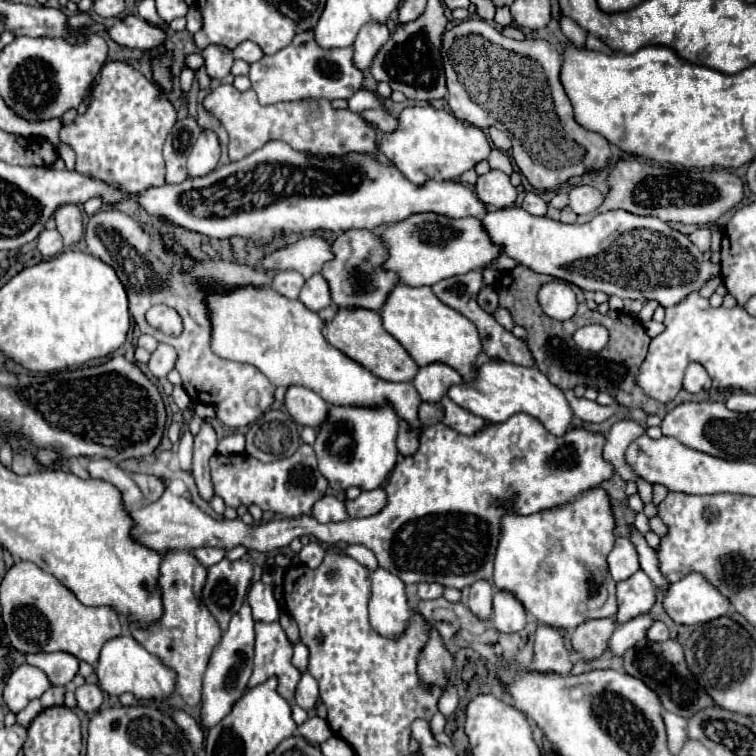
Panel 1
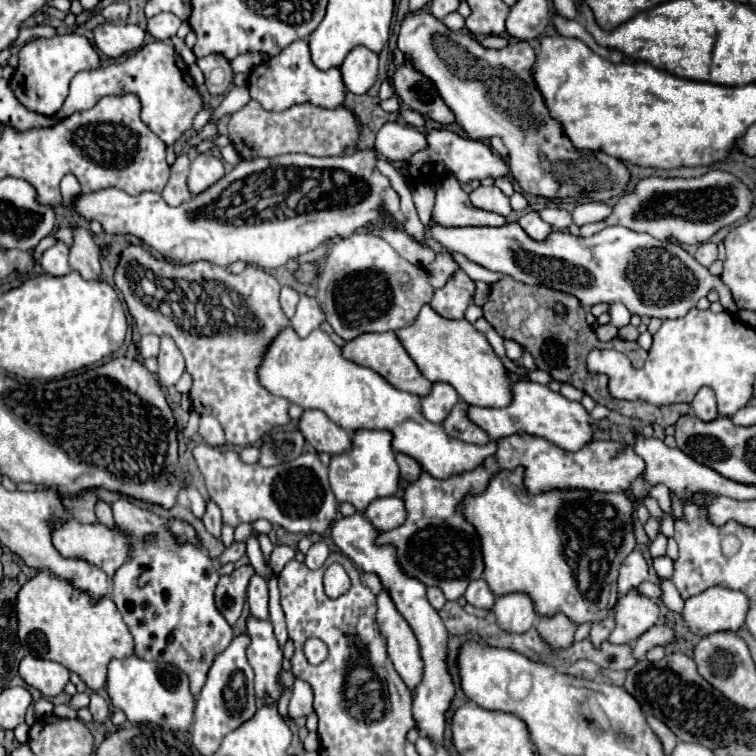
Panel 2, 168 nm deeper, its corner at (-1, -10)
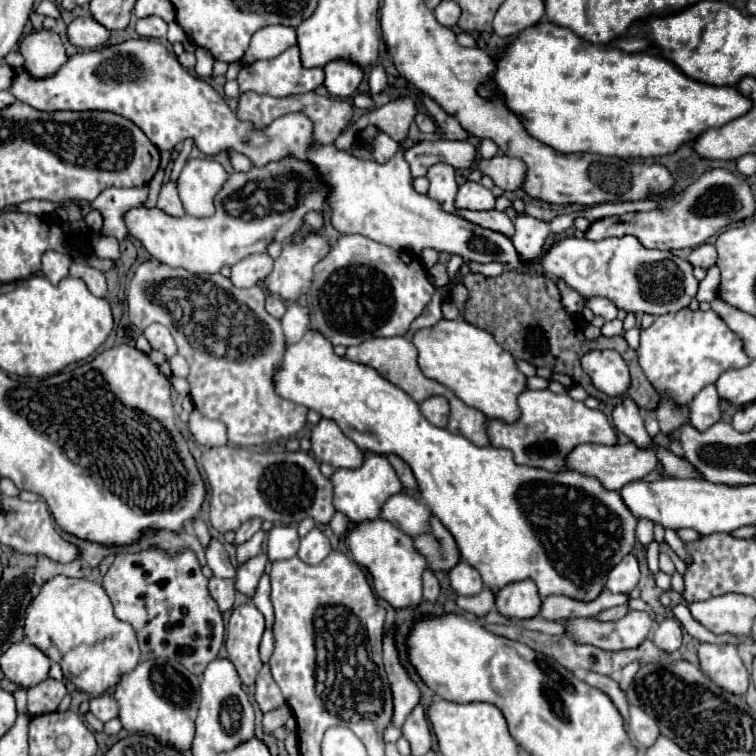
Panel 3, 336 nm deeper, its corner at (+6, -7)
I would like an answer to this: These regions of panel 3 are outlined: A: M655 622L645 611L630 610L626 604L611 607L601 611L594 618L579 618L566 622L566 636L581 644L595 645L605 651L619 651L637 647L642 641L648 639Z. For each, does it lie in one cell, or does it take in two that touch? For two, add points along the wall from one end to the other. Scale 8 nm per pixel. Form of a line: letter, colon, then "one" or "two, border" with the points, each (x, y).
A: two, border (630, 610), (617, 620), (599, 621), (593, 619)

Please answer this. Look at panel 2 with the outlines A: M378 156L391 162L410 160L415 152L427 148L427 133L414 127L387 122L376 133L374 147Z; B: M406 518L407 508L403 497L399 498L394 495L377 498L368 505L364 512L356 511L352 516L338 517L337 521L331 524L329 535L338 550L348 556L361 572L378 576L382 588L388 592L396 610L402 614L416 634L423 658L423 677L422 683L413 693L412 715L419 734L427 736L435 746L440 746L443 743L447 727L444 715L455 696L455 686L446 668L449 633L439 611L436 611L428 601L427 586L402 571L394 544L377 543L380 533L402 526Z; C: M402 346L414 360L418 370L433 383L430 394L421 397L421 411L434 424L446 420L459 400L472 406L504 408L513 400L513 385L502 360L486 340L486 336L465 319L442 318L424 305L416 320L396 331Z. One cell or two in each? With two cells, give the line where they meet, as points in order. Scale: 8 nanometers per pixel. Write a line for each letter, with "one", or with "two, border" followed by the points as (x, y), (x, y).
A: one
B: two, border (363, 512), (369, 521), (381, 532)
C: two, border (433, 383), (436, 381), (448, 383), (461, 399)

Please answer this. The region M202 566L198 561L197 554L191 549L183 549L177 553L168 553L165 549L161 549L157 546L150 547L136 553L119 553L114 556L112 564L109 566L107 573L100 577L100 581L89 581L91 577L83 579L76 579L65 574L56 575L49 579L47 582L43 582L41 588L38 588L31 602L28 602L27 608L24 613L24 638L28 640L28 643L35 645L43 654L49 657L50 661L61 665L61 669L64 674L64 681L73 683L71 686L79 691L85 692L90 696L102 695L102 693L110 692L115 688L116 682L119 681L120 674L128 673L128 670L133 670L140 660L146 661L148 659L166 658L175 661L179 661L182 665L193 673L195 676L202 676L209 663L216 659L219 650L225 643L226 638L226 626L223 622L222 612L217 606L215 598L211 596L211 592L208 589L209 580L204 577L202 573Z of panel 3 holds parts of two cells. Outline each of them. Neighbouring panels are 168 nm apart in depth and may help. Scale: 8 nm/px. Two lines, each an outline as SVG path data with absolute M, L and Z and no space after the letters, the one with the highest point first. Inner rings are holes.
M157 546L136 553L119 553L114 556L107 573L100 577L103 589L113 604L114 615L120 621L130 624L135 631L140 649L140 660L166 658L179 661L195 676L202 676L209 663L216 659L225 643L226 626L222 612L208 589L209 580L202 573L197 554L191 549L168 553Z
M65 574L56 575L43 582L24 613L24 638L35 645L50 661L61 665L64 681L90 696L102 695L115 688L120 674L128 673L140 663L140 649L135 631L130 624L114 615L114 607L103 589L101 581L89 581L91 577L76 579Z

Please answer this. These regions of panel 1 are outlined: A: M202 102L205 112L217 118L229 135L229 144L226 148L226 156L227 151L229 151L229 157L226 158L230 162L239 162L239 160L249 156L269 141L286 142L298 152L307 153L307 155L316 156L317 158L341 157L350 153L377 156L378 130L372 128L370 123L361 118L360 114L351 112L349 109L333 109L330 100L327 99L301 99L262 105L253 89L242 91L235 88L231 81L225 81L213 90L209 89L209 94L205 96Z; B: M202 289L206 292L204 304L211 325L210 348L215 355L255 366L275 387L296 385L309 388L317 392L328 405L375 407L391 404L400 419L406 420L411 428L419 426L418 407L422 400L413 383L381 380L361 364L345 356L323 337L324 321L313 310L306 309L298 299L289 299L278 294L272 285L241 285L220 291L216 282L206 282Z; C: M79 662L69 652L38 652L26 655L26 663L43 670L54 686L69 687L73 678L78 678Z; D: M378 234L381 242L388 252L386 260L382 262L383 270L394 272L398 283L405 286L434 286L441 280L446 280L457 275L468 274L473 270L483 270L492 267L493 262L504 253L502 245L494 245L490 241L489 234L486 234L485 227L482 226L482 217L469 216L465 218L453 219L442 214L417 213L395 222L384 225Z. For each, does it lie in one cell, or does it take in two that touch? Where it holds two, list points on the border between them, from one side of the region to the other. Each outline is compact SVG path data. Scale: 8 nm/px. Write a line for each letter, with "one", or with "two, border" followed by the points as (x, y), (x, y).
A: one
B: one
C: one
D: one

